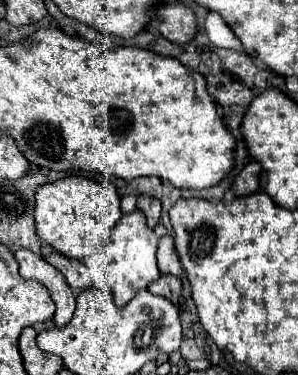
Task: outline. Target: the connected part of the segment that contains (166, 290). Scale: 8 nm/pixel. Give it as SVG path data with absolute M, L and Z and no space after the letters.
M162 274L158 282L154 282L148 292L156 294L156 296L164 296L168 298L172 304L178 304L180 300L180 294L182 294L182 282L174 276L168 276L168 274Z

